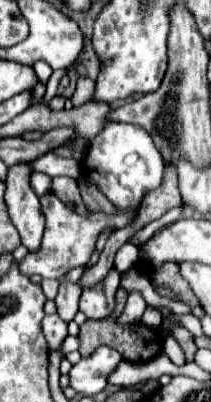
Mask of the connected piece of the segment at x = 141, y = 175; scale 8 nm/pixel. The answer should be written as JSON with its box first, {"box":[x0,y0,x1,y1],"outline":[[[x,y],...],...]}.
{"box":[81,123,165,213],"outline":[[[109,123],[97,137],[93,137],[89,141],[87,155],[81,161],[81,171],[87,177],[87,181],[91,185],[95,185],[119,211],[131,211],[131,213],[135,213],[139,209],[143,197],[151,189],[157,189],[161,185],[163,169],[165,169],[165,163],[161,159],[161,153],[153,145],[151,135],[145,129],[141,129],[137,125],[131,125],[131,123]]]}

